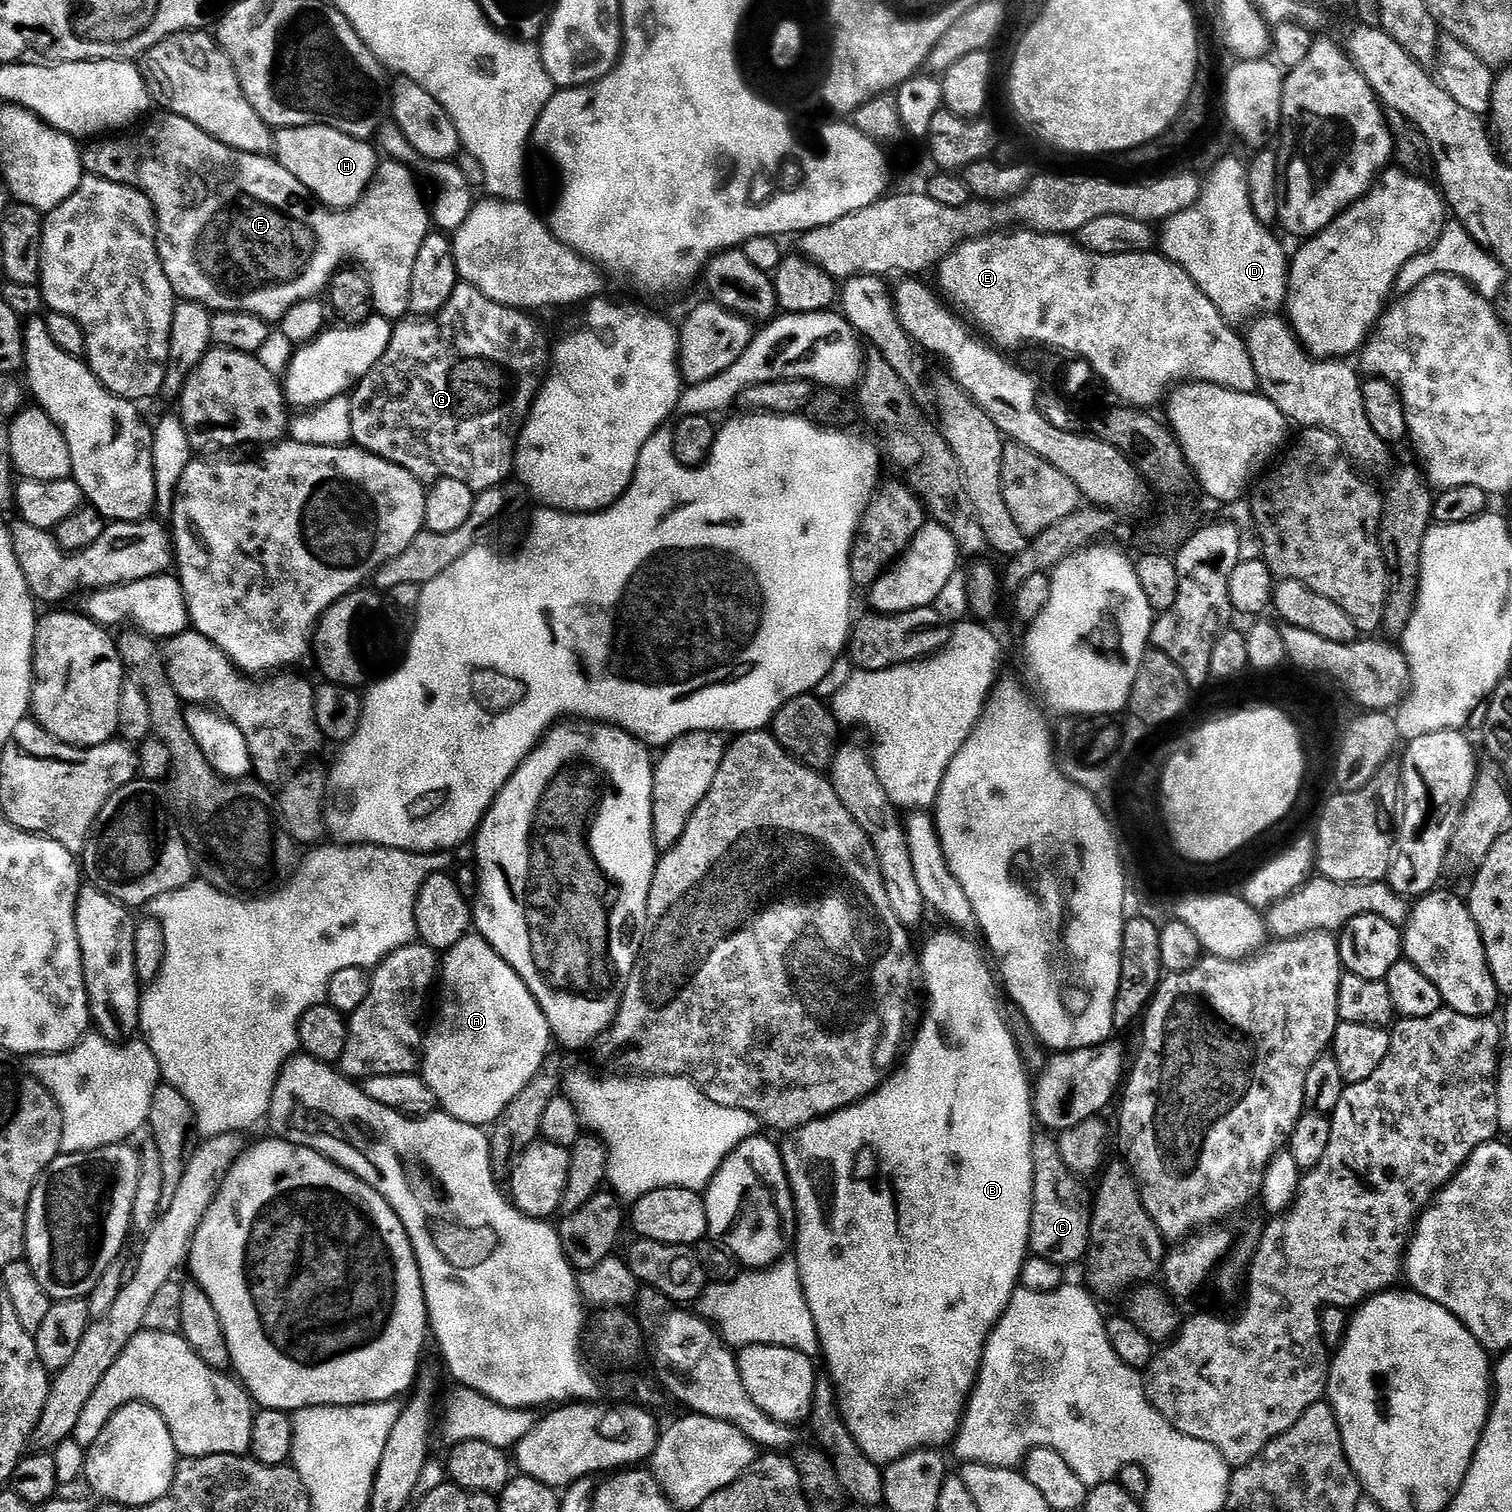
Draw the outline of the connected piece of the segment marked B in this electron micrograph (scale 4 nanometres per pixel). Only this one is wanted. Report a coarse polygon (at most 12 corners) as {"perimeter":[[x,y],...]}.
{"perimeter":[[956,930],[787,1133],[850,1434],[951,1445],[1030,1255],[1028,1080]]}

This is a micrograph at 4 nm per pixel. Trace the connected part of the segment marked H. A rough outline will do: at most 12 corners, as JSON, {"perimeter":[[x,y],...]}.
{"perimeter":[[324,124],[281,128],[274,156],[329,210],[376,177],[373,145]]}

